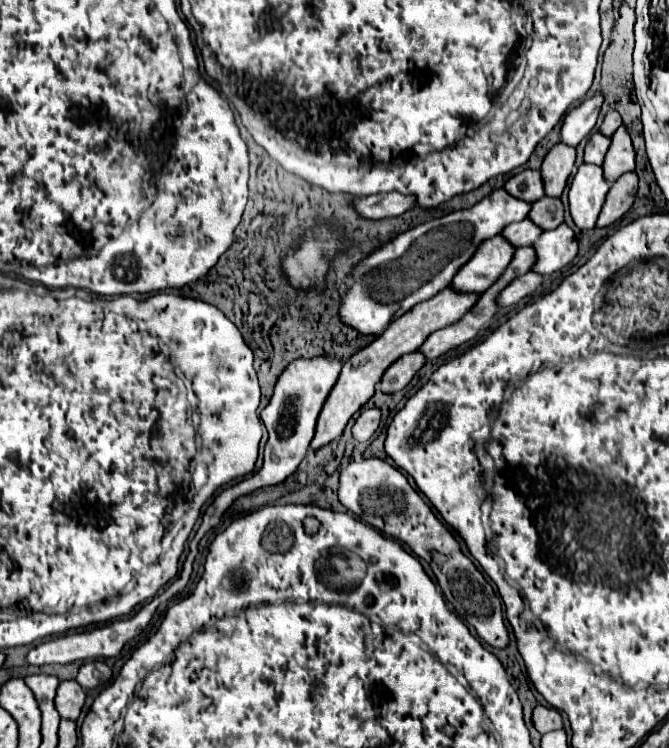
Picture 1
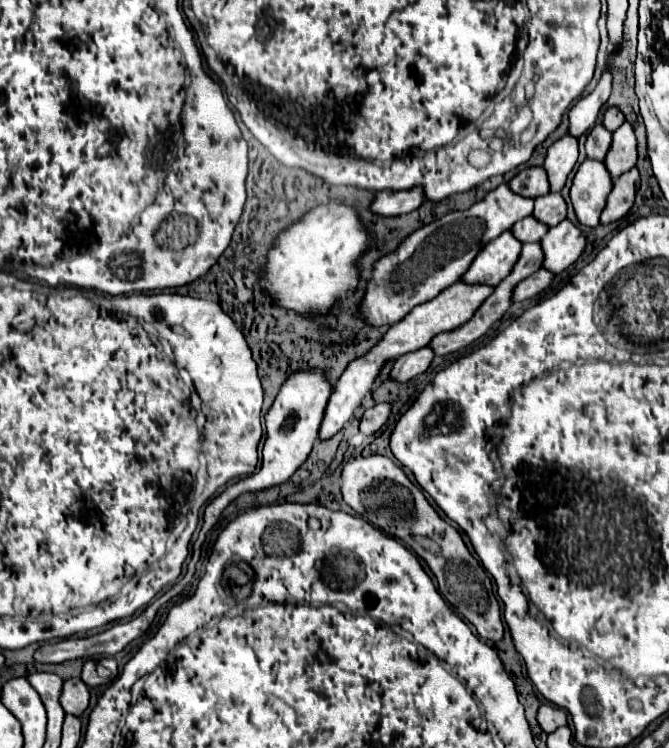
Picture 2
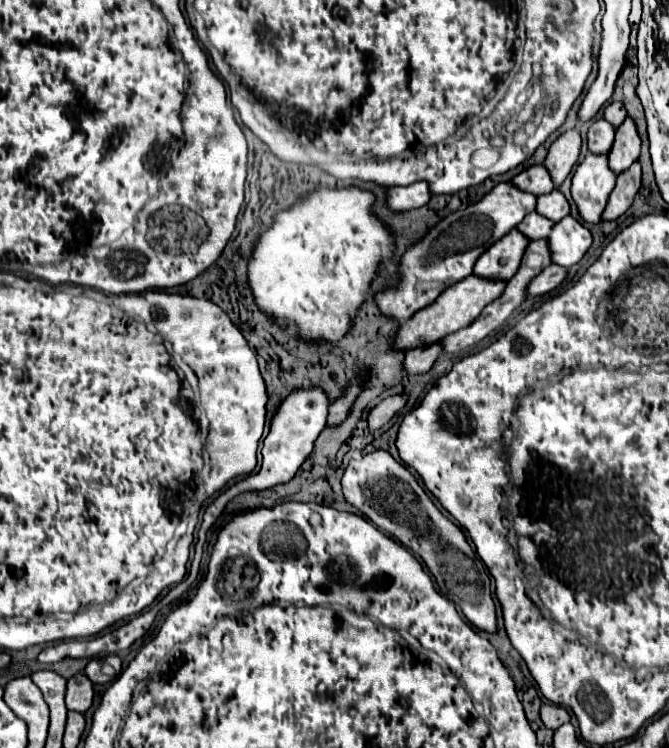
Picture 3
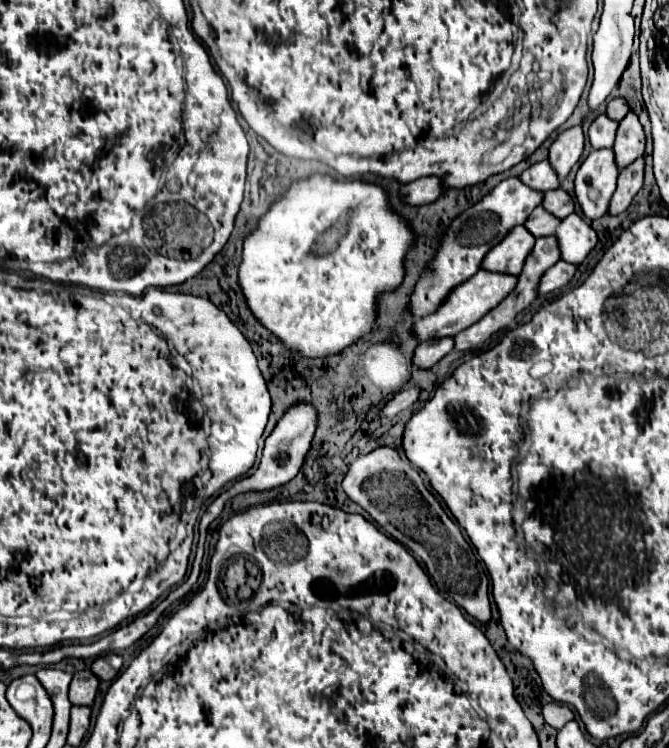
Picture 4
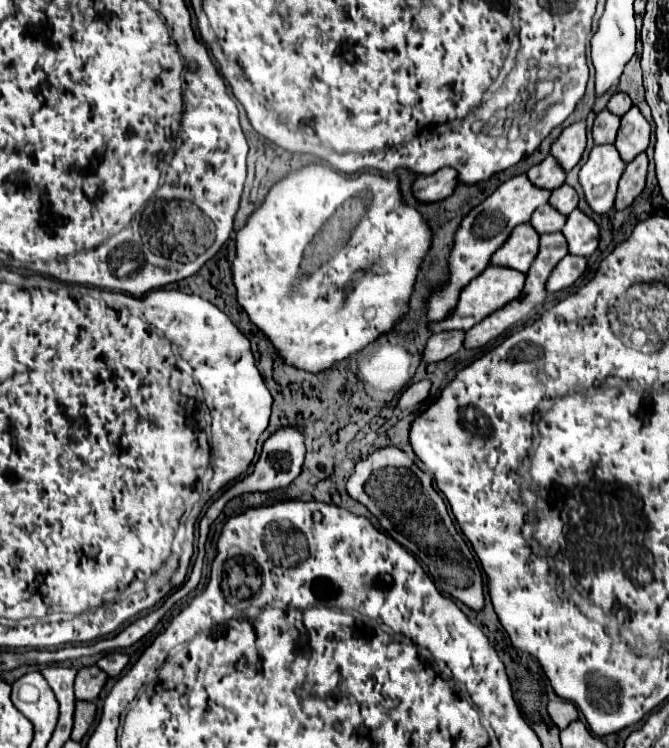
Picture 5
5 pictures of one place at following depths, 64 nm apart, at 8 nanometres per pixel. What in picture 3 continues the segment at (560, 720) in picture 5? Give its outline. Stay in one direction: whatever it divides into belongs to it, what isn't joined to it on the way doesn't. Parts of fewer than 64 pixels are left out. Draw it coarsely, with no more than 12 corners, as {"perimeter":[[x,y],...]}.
{"perimeter":[[542,704],[540,718],[550,730],[570,722],[568,710]]}

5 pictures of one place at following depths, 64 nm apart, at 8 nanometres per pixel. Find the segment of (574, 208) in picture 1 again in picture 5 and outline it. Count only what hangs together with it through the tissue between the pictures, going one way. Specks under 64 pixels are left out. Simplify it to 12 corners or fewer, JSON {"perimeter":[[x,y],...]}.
{"perimeter":[[614,144],[594,146],[580,168],[590,208],[614,208],[626,170]]}

